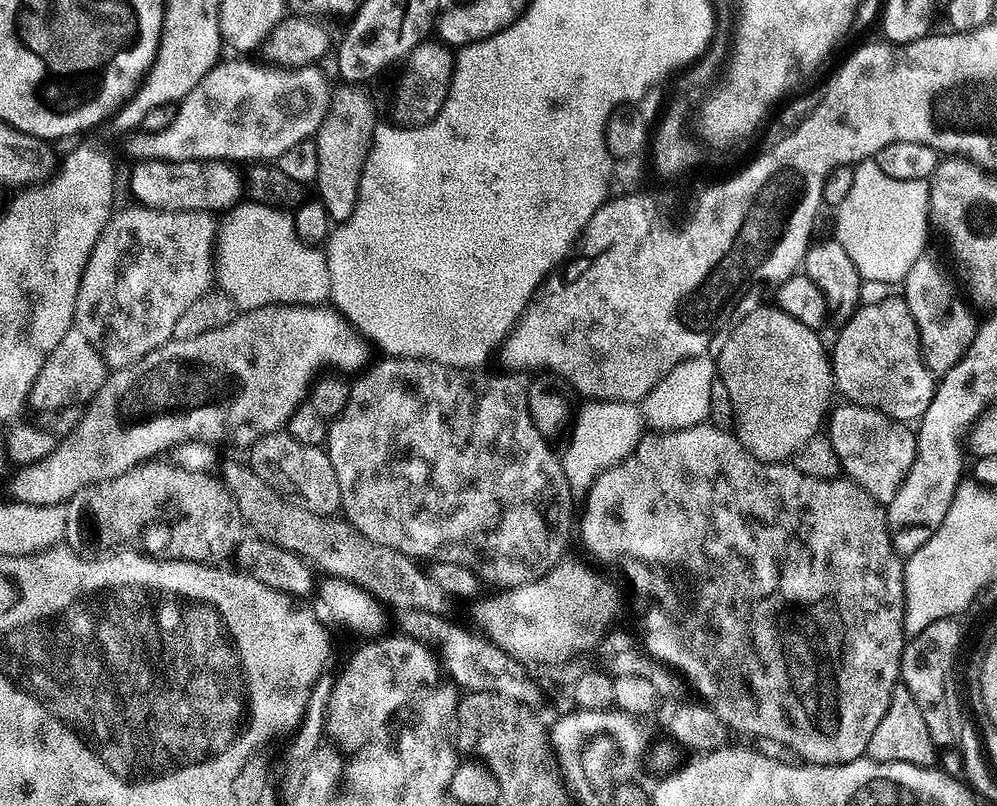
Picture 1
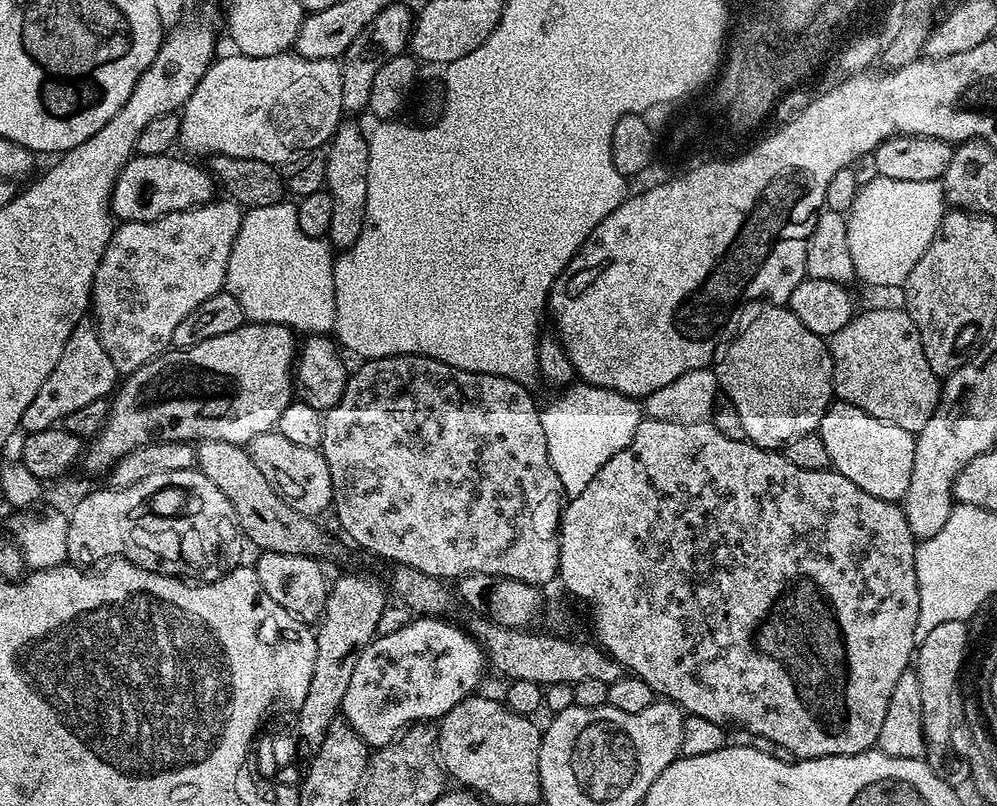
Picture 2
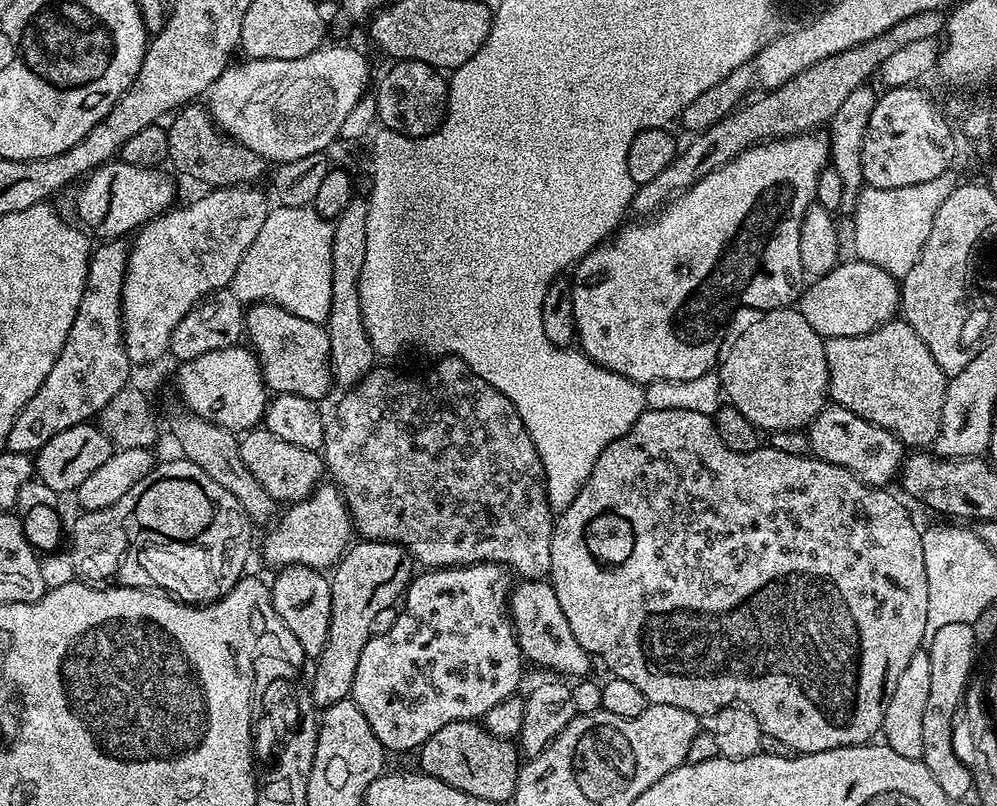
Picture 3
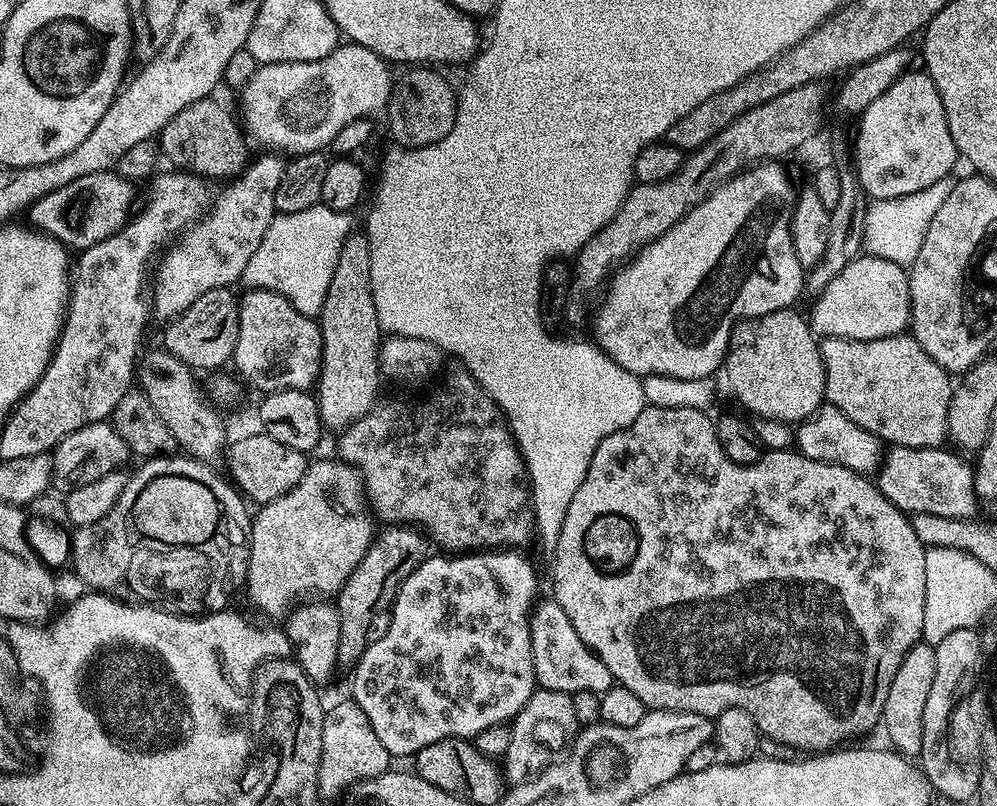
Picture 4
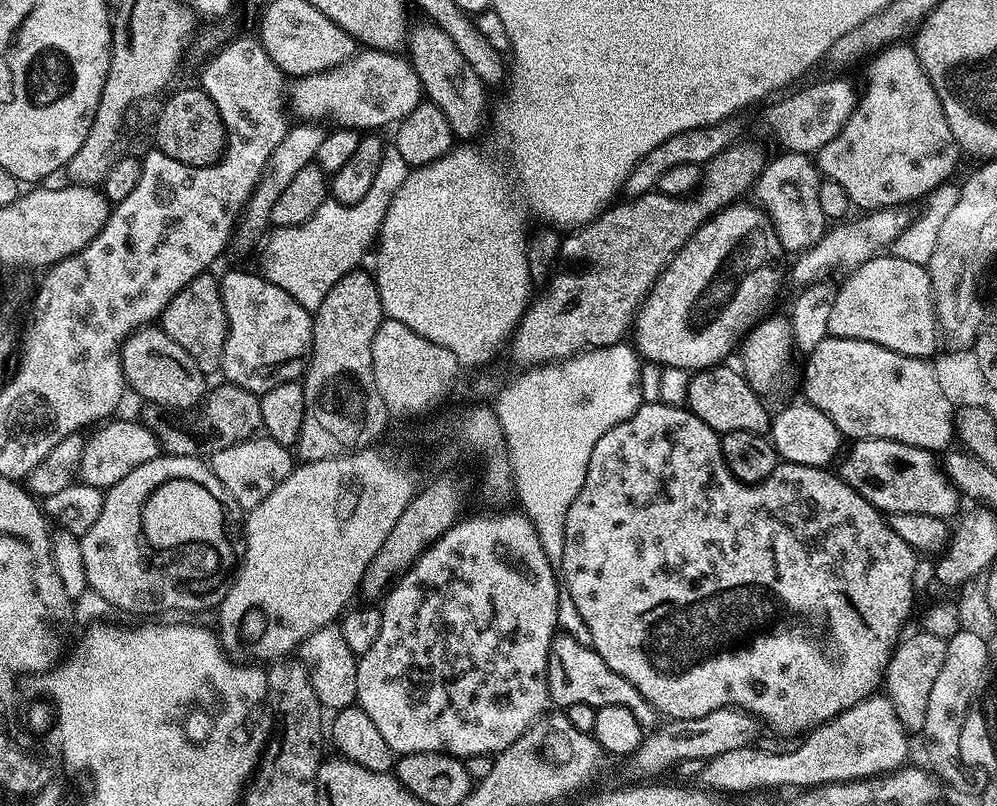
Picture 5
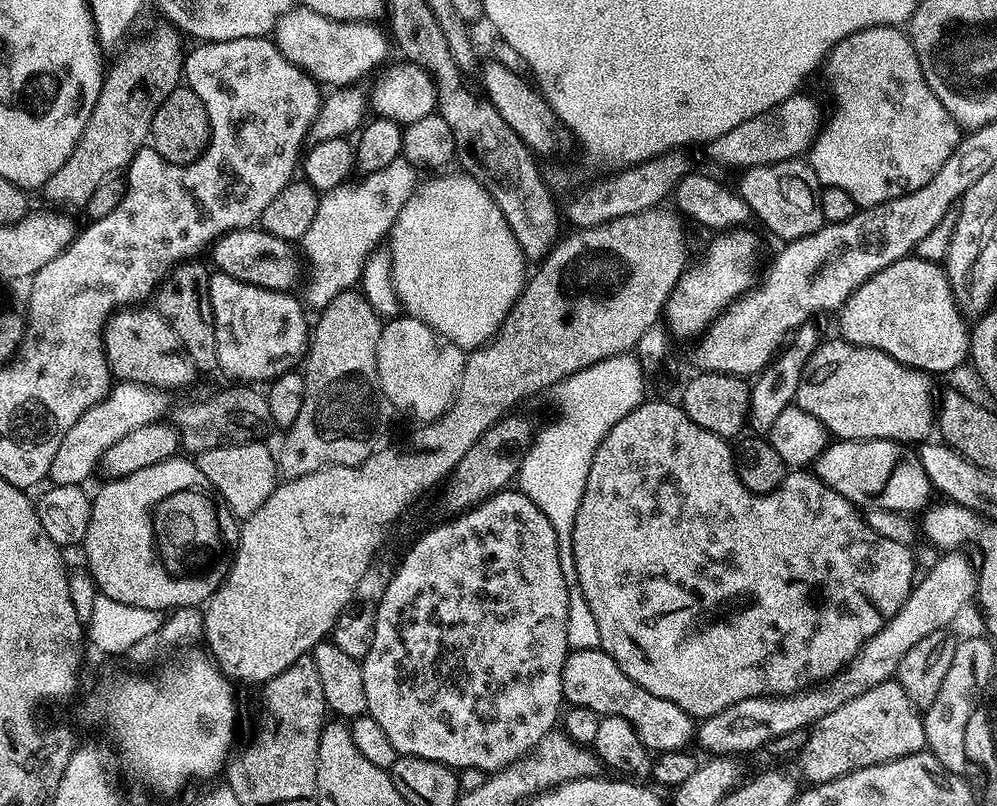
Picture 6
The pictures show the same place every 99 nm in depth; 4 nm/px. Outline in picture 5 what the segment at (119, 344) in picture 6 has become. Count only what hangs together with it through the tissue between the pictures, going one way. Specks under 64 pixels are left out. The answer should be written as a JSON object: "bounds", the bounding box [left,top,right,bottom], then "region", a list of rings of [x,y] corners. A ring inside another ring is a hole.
{"bounds":[121,326,206,412],"region":[[[145,326],[129,336],[122,349],[121,358],[127,387],[131,391],[133,388],[141,396],[141,401],[155,404],[161,410],[177,408],[184,412],[187,408],[194,407],[199,400],[200,404],[205,399],[206,373],[159,326]]]}

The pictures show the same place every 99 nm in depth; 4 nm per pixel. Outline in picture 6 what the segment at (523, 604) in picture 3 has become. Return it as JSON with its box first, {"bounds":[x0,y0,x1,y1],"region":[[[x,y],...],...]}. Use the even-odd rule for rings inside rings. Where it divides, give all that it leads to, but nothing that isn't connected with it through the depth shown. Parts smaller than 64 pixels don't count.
{"bounds":[560,647,694,753],"region":[[[599,647],[569,651],[561,668],[560,682],[564,700],[569,705],[577,704],[594,710],[599,716],[626,718],[638,734],[649,753],[678,752],[685,749],[694,734],[693,717],[688,716],[674,702],[642,690],[627,674]]]}

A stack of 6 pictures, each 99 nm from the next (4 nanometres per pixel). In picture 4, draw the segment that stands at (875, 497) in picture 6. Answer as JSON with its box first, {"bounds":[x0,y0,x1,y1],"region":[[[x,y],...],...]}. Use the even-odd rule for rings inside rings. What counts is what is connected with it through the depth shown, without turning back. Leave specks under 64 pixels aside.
{"bounds":[874,447,978,519],"region":[[[889,447],[883,453],[878,467],[878,475],[874,483],[894,507],[905,514],[934,514],[943,518],[969,519],[976,512],[978,497],[976,495],[976,477],[973,465],[959,460],[952,452],[947,452],[947,447],[938,448],[898,448]]]}

